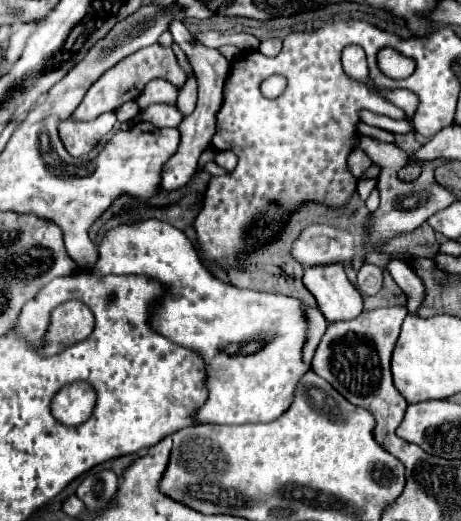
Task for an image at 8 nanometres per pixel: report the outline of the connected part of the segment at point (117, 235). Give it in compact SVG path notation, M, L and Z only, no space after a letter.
M137 220L133 224L121 224L105 232L99 244L99 260L93 266L99 276L107 274L147 274L161 280L169 290L165 302L153 312L153 328L165 338L199 352L209 366L209 400L197 412L199 422L211 424L247 424L269 422L279 418L293 402L297 382L311 364L303 362L303 344L307 340L307 316L303 302L283 294L265 294L253 290L241 290L225 284L201 266L193 242L183 230L161 220Z

